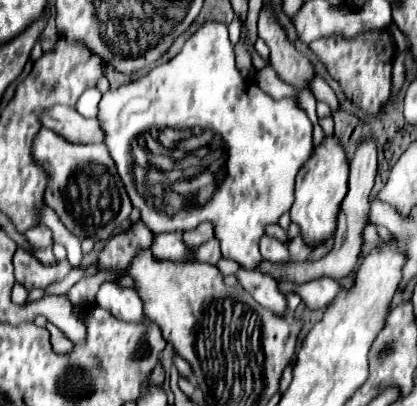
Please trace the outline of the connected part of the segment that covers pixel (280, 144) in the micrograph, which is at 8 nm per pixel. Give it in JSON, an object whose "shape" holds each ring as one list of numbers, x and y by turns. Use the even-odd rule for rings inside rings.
{"shape":[[216,21,204,23,204,25,184,43,182,51,180,51,176,57,172,57,170,61,166,61,166,63,154,67,148,75,140,77,138,81,126,83,126,85,122,85,122,87,118,87,118,89,114,89,114,91,106,91,104,97,102,97,102,101,100,101,98,121,100,121,100,127,106,131,106,145,108,145,108,151,110,151,110,155,112,155,116,167,118,167,118,173,120,173,124,185,126,185,126,191,128,191,128,195,130,195,130,199,132,199,132,205,134,205,136,209,140,209,142,221,148,225,148,229,150,229,152,233,162,233,162,231,190,231,190,229,198,227,202,221,212,221,212,223,214,223,216,237,220,239,220,245,222,245,222,255,224,255,226,259,232,259,232,261,240,263,244,269,254,269,254,267,258,267,258,265,262,263,262,255,260,255,260,251,258,251,260,235,264,235,264,227,266,227,266,225,278,223,280,215,284,215,286,211,290,211,290,207,292,207,292,203,294,203,294,179,296,179,300,167,306,163,308,155,312,155,312,151,314,151,312,121,308,119,306,111,300,107,298,99,296,99,296,97,272,99,268,93,264,93,264,91,258,87,256,81,244,79,244,77,240,75,240,71,236,69,236,63,234,63,232,41,230,41,230,37,228,37,228,25,226,25,226,23,216,23],[152,127,158,127,158,129,162,129,162,127,204,127,204,129,212,129,212,131,216,131,218,135,222,135,224,147,222,147,222,149,214,149,214,161,206,161,206,175,176,175,176,177,170,175,170,181,160,181,160,185,162,185,160,197,152,197,152,195,146,193,146,191,136,191,136,179,132,179,132,167,134,167,132,143,134,143,142,133,150,131]]}

